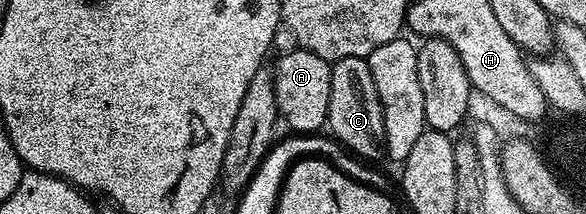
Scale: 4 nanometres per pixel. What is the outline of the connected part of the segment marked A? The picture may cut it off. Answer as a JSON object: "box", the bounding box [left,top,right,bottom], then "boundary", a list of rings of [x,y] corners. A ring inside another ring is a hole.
{"box":[272,47,332,135],"boundary":[[[292,47],[277,59],[272,69],[274,95],[277,114],[289,125],[289,130],[300,135],[312,135],[325,128],[330,107],[330,75],[332,66],[329,61],[299,47]]]}

